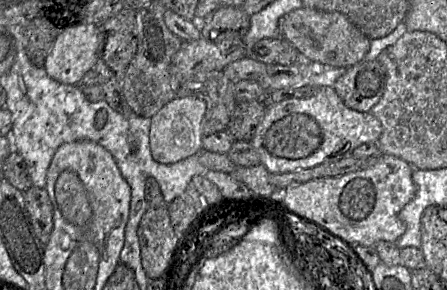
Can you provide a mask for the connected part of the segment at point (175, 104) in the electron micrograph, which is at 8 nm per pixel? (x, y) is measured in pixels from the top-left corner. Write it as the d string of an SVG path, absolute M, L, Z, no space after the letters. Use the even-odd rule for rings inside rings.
M175 97L151 117L149 145L153 159L162 164L173 164L202 151L201 123L206 102L197 97Z

